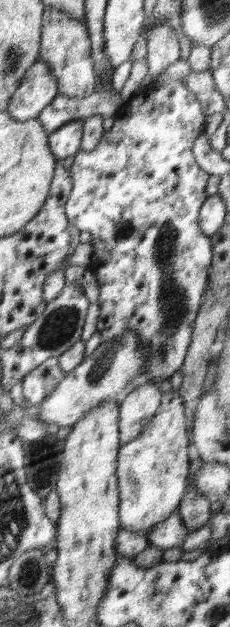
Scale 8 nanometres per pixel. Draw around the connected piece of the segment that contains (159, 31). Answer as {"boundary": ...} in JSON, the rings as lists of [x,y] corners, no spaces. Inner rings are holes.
{"boundary":[[[170,23],[156,25],[149,30],[148,54],[145,60],[147,73],[158,77],[165,69],[176,63],[180,57],[180,44]]]}

